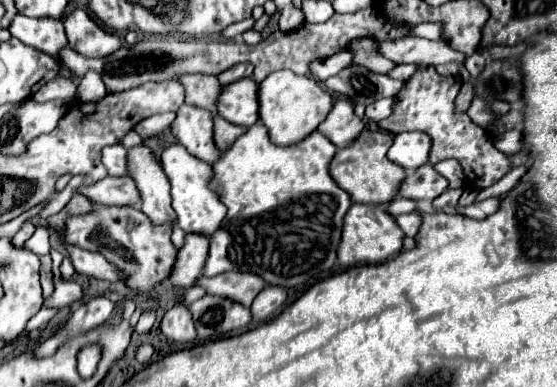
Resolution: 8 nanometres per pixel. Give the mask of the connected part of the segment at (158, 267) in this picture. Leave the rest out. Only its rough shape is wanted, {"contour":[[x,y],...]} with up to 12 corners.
{"contour":[[105,205],[65,219],[63,241],[101,253],[131,295],[169,279],[171,221]]}

